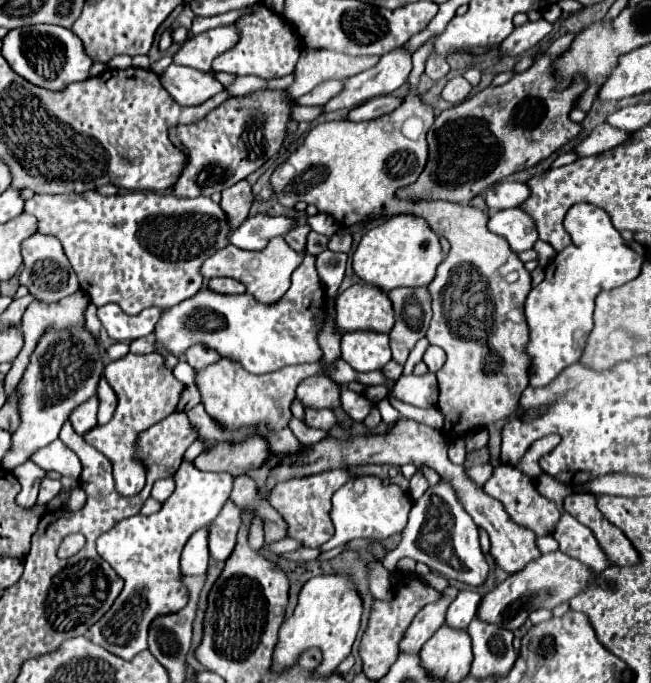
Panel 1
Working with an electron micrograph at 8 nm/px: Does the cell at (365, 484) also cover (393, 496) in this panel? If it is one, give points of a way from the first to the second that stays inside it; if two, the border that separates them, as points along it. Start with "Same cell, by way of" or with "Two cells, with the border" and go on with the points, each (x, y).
Same cell, by way of (379, 496)

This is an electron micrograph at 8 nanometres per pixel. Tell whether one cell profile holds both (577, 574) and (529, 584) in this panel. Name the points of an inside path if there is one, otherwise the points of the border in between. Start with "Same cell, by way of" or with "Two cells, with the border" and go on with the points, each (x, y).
Same cell, by way of (553, 578)

